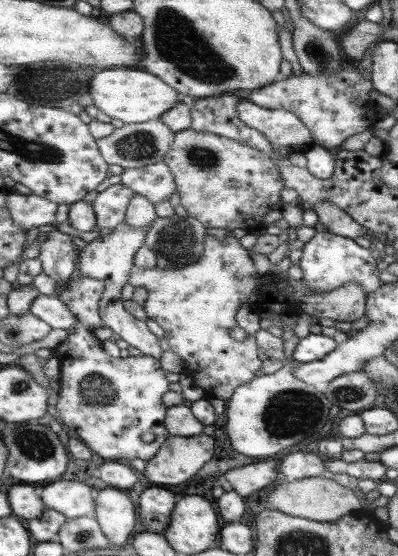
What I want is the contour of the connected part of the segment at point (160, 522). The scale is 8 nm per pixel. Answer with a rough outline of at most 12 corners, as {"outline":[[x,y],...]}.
{"outline":[[149,488],[139,516],[147,532],[164,535],[172,522],[175,494]]}

